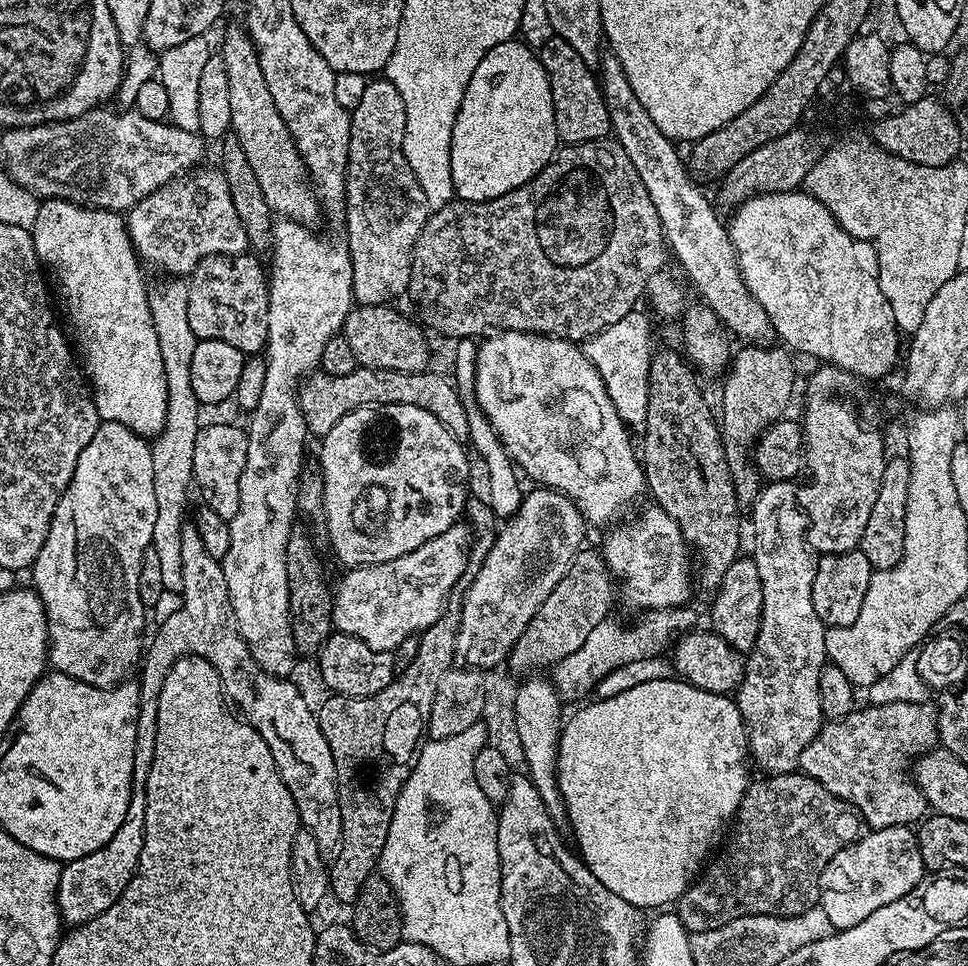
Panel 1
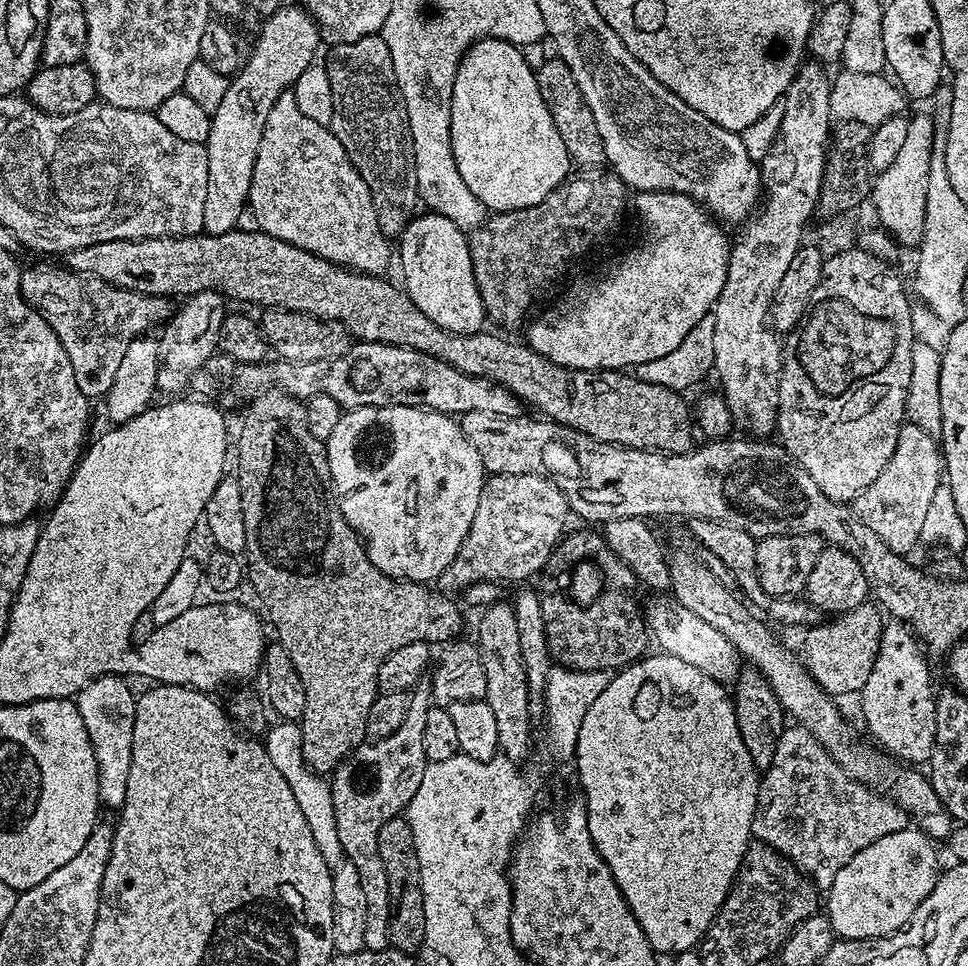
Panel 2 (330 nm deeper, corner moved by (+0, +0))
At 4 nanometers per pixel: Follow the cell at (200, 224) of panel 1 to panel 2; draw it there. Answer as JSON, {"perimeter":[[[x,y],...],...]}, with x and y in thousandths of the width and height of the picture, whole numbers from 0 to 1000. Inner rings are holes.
{"perimeter":[[[37,273],[34,277],[26,276],[21,283],[21,302],[32,319],[36,319],[43,329],[60,346],[60,354],[68,362],[68,371],[72,371],[72,379],[76,379],[76,395],[81,395],[81,404],[92,412],[111,411],[114,400],[118,395],[118,387],[122,387],[122,379],[130,366],[130,358],[142,348],[148,348],[161,334],[173,332],[180,323],[173,305],[153,305],[138,300],[122,298],[100,287],[74,281],[73,277],[61,273]]]}

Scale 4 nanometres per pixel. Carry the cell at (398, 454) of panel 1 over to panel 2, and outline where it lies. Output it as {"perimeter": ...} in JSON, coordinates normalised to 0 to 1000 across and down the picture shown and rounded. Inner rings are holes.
{"perimeter":[[[424,420],[365,422],[352,430],[349,441],[345,441],[345,449],[341,449],[337,461],[347,523],[351,526],[357,541],[372,556],[377,569],[380,571],[382,582],[386,582],[386,586],[390,586],[390,590],[407,597],[408,600],[446,602],[454,598],[463,589],[465,582],[469,582],[469,578],[481,557],[486,540],[490,538],[490,528],[494,526],[494,516],[502,496],[498,474],[494,474],[494,466],[490,466],[490,462],[486,462],[486,458],[481,458],[474,438],[466,430],[444,427],[440,422],[425,422]]]}

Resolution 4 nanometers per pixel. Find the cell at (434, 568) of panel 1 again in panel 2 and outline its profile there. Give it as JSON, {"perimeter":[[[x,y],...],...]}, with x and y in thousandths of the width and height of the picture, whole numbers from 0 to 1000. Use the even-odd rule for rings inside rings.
{"perimeter":[[[505,492],[500,498],[500,505],[494,516],[494,526],[490,528],[490,538],[486,540],[486,547],[469,582],[452,598],[456,610],[478,611],[488,604],[499,600],[524,602],[523,600],[541,600],[544,596],[553,597],[566,583],[566,577],[570,575],[570,568],[579,562],[584,554],[583,541],[589,535],[587,517],[572,503],[569,497],[562,493],[514,493]]]}

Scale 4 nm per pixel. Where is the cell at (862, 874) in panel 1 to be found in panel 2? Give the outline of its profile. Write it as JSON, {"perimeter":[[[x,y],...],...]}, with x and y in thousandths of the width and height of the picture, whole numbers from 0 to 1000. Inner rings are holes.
{"perimeter":[[[939,855],[928,859],[928,863],[915,863],[915,867],[899,872],[895,880],[886,880],[886,884],[862,905],[862,913],[853,920],[853,947],[861,966],[870,973],[905,973],[931,964],[938,951],[950,942],[950,935],[963,928],[969,906],[966,877],[968,875],[949,856]]]}

